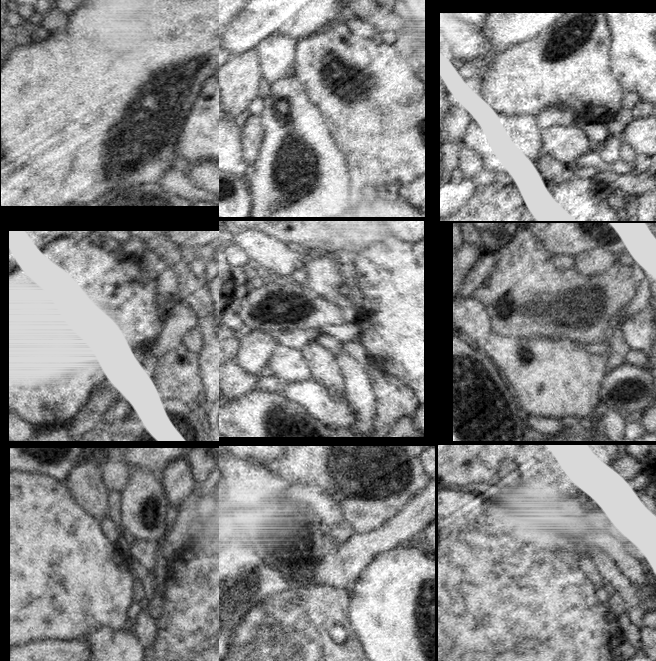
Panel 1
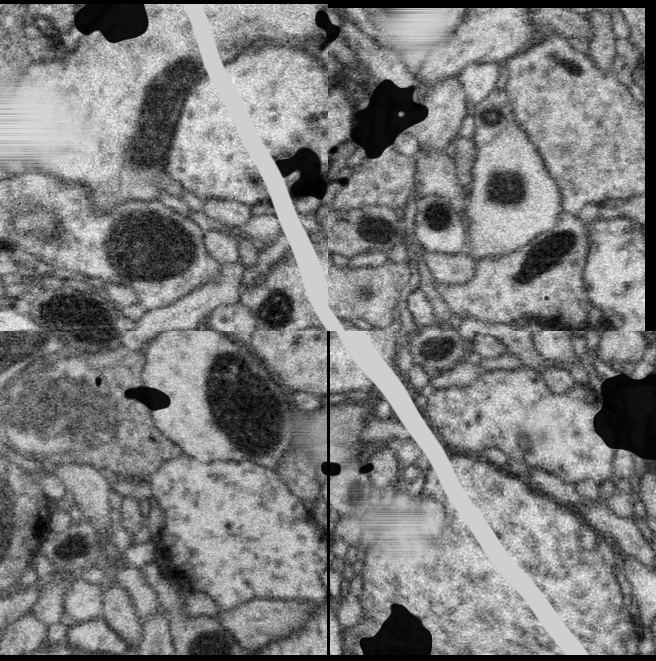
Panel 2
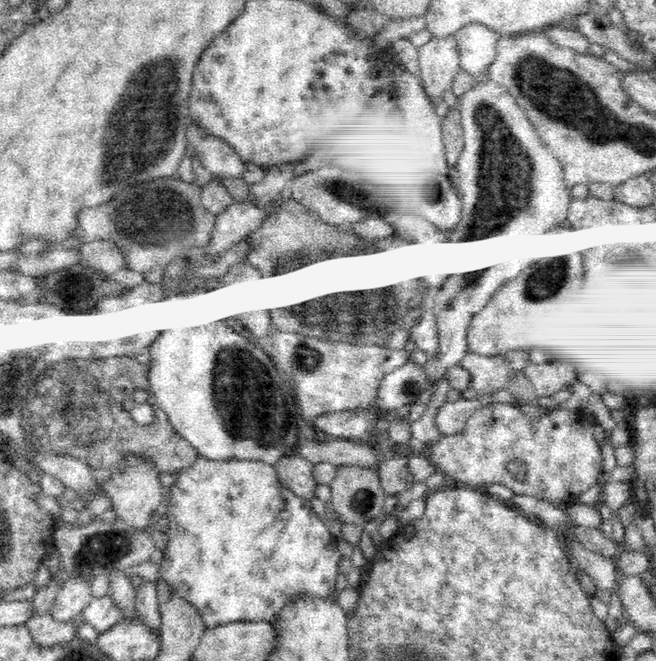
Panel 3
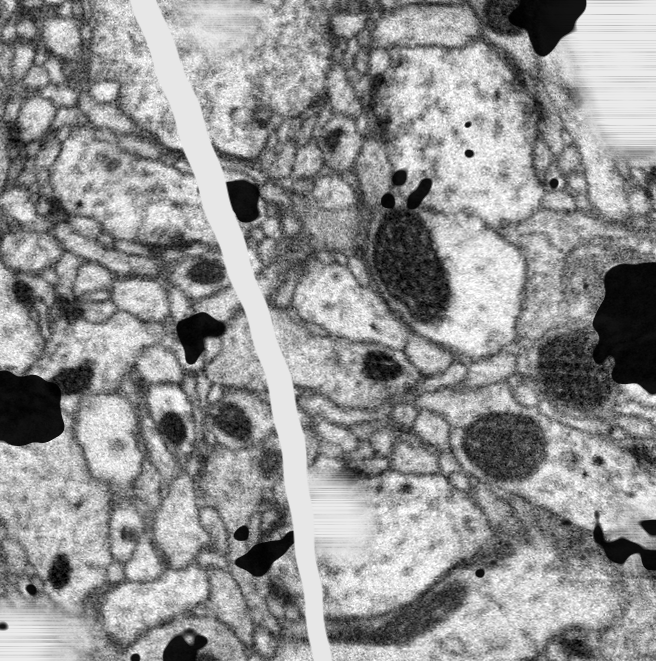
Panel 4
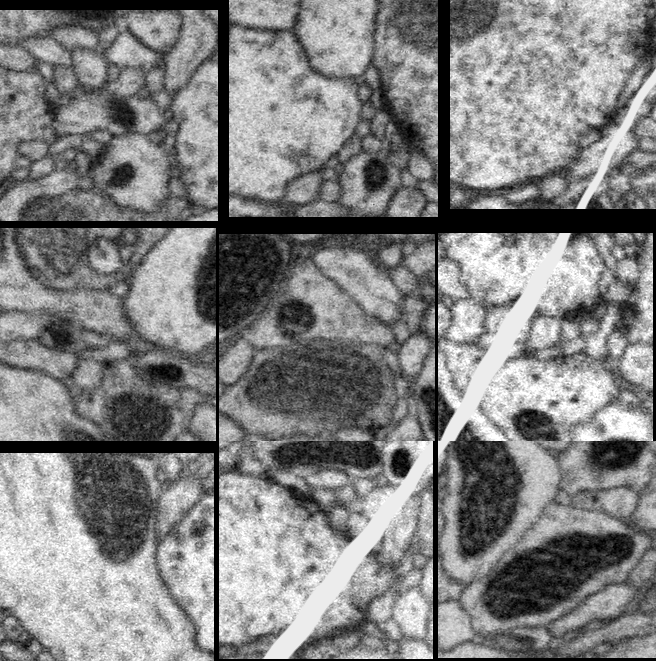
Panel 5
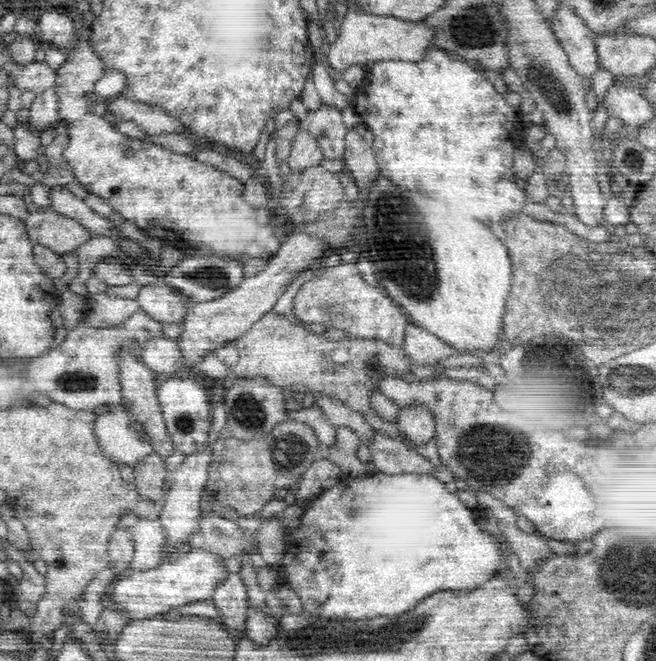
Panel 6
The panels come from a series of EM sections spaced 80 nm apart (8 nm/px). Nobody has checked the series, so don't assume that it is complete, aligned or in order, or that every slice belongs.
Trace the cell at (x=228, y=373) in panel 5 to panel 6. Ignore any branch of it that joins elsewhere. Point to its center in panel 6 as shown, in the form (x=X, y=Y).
(x=423, y=347)

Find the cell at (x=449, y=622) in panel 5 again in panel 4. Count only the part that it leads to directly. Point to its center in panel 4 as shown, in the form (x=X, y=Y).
(x=145, y=565)

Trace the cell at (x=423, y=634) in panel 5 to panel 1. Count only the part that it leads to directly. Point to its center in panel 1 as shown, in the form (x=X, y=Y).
(x=240, y=79)

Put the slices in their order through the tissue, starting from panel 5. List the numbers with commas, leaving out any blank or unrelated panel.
5, 3, 1, 2, 4, 6

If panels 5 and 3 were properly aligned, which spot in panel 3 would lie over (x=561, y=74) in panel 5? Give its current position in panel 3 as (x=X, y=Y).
(x=527, y=619)

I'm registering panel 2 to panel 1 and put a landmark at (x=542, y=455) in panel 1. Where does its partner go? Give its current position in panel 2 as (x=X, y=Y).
(x=558, y=419)

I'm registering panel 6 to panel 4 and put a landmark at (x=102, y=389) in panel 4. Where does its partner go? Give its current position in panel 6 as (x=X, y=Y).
(x=116, y=386)

